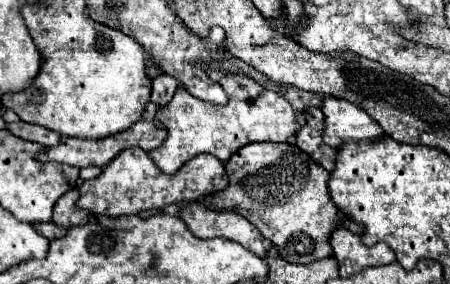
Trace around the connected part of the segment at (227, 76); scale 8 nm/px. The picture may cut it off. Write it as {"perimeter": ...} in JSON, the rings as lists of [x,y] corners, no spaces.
{"perimeter":[[[208,68],[206,71],[212,80],[225,86],[230,101],[226,105],[216,105],[192,97],[184,87],[176,89],[174,99],[168,105],[160,107],[156,115],[156,123],[168,131],[168,137],[158,149],[148,153],[150,159],[164,173],[170,175],[176,173],[186,161],[202,153],[210,153],[216,159],[226,163],[232,157],[232,153],[236,153],[240,147],[248,143],[288,141],[288,137],[296,135],[296,131],[304,125],[306,121],[304,113],[294,111],[282,95],[264,89],[254,79],[236,73],[226,73],[219,69]]]}

